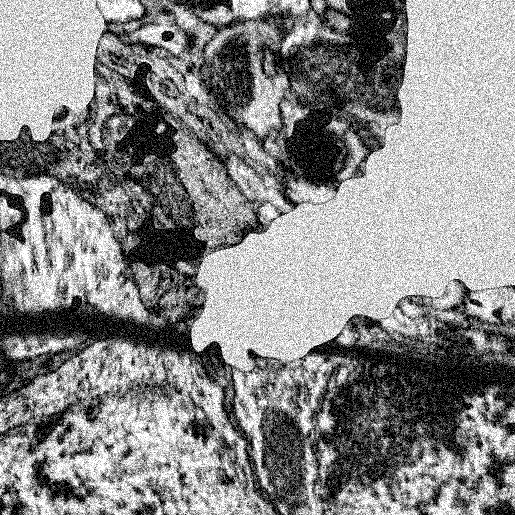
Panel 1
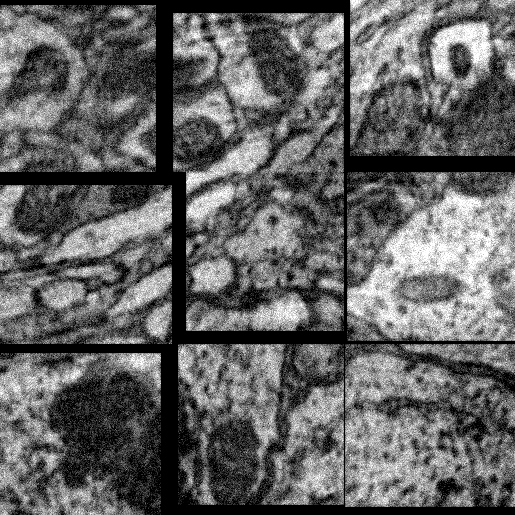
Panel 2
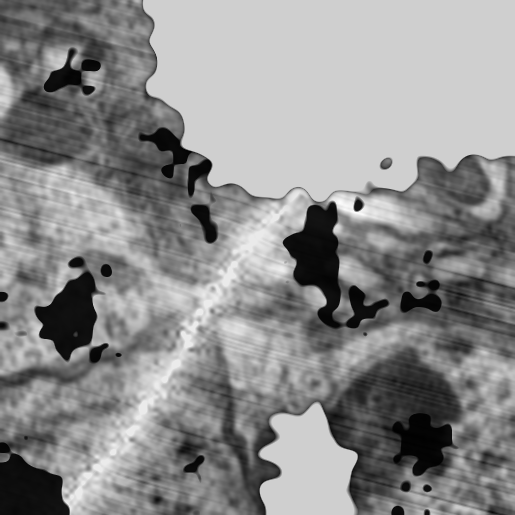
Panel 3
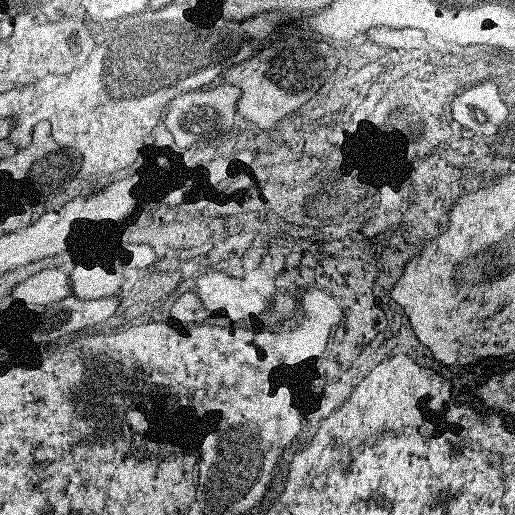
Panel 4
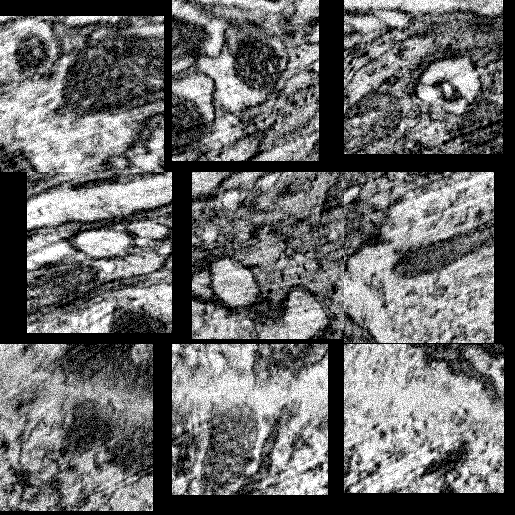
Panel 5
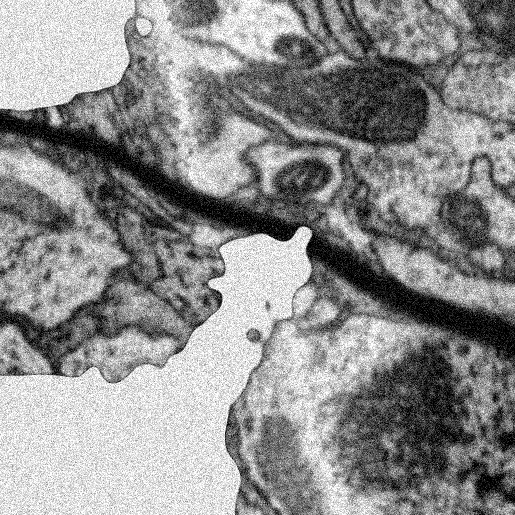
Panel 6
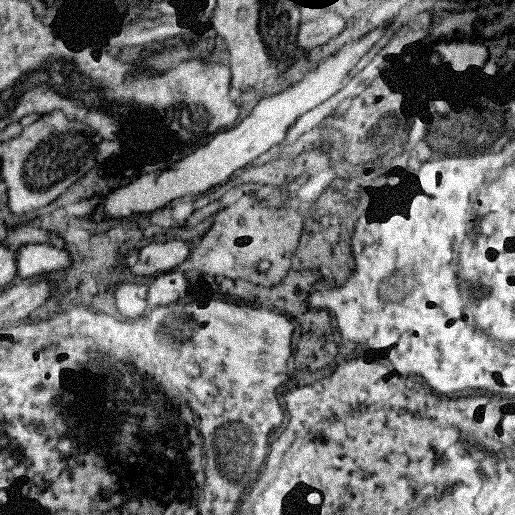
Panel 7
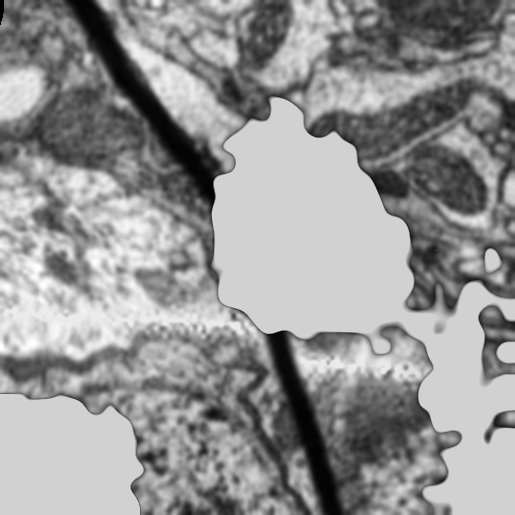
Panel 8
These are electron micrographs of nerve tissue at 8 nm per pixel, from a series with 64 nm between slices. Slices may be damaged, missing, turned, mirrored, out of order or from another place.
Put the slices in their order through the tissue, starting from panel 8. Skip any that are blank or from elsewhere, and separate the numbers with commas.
8, 7, 3, 2, 1, 5, 4, 6

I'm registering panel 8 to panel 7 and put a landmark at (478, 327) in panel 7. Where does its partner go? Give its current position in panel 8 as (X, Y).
(64, 294)

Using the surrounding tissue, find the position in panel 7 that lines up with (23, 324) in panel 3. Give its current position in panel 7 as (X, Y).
(489, 342)

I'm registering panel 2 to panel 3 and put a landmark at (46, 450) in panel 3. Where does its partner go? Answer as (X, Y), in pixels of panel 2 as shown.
(477, 433)

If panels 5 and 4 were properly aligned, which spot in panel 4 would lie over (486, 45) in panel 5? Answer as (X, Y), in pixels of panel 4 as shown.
(507, 68)

